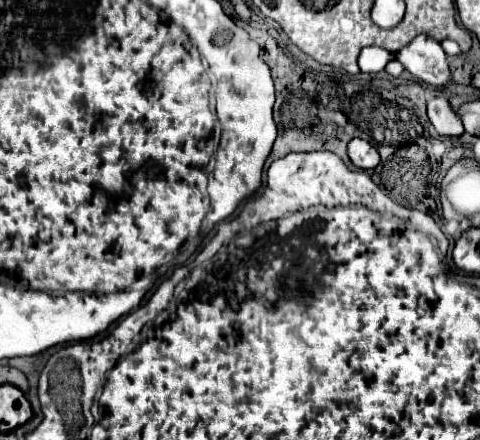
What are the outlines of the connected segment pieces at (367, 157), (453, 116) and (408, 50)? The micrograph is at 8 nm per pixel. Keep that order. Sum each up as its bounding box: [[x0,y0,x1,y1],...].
[[348,139,380,169],[428,97,464,137],[396,35,450,87]]

